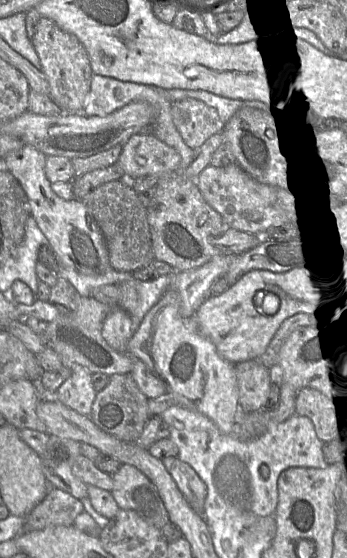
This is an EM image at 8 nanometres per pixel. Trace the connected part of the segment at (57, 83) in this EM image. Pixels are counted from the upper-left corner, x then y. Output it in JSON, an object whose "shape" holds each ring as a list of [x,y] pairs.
{"shape":[[[41,17],[32,44],[40,59],[41,71],[50,86],[50,98],[65,113],[80,113],[88,95],[93,75],[89,56],[81,42],[49,18]]]}

